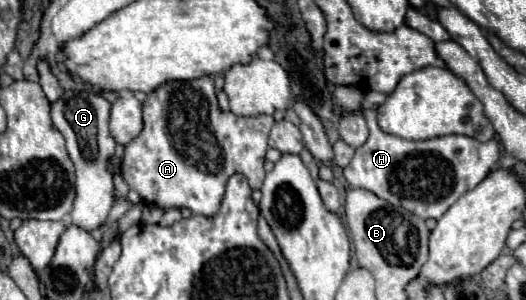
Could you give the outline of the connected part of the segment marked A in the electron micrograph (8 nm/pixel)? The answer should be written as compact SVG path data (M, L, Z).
M204 76L204 78L196 78L196 80L188 80L188 82L166 82L162 84L160 88L156 88L154 92L148 94L148 98L144 100L142 104L142 112L144 112L144 128L140 132L138 138L134 138L130 144L124 146L124 156L122 156L122 178L128 182L128 186L132 190L136 190L140 194L140 198L146 202L146 204L154 204L158 208L188 208L192 214L202 214L202 216L214 216L220 208L220 202L222 202L222 196L224 196L224 186L226 186L226 180L234 174L234 172L240 172L248 178L250 182L250 188L260 188L262 182L264 182L264 156L266 156L266 150L268 150L268 134L274 126L274 118L272 116L264 116L260 114L258 118L238 118L236 114L232 112L224 112L220 110L218 106L218 100L216 100L216 90L214 90L214 80L212 76Z

